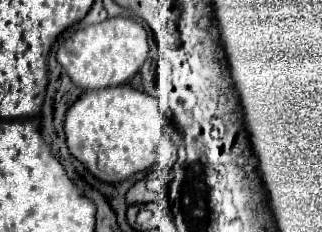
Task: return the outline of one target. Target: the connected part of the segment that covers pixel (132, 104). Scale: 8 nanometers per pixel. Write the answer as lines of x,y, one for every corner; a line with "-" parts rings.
127,84
87,90
65,116
69,152
103,182
121,182
155,164
155,142
163,136
165,118
159,100

